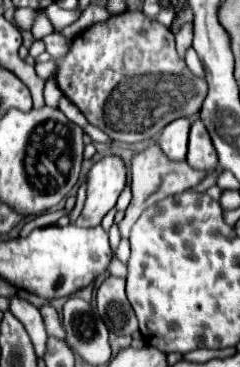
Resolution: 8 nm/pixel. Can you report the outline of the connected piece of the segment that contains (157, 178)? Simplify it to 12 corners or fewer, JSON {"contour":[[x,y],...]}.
{"contour":[[151,144],[131,162],[133,200],[117,224],[129,238],[141,212],[207,174]]}

